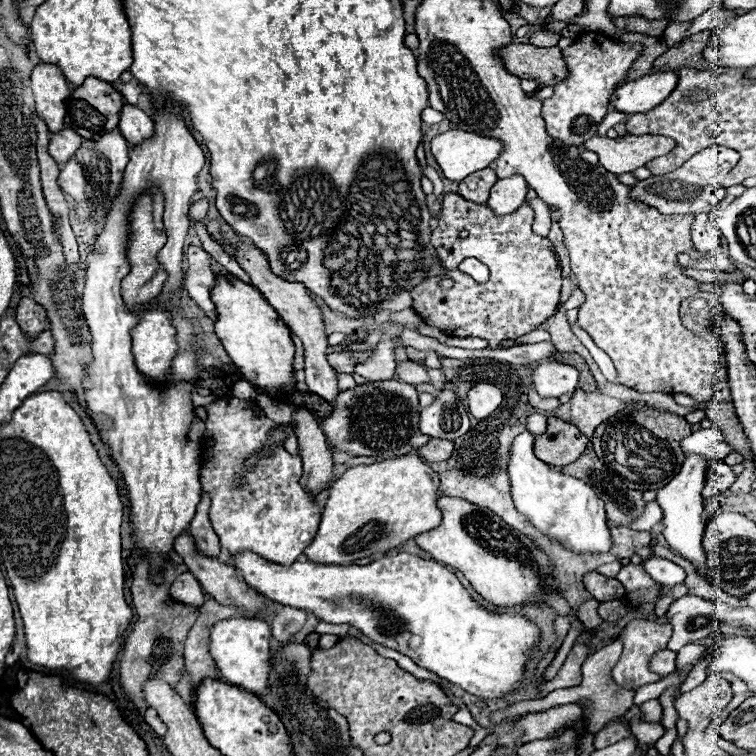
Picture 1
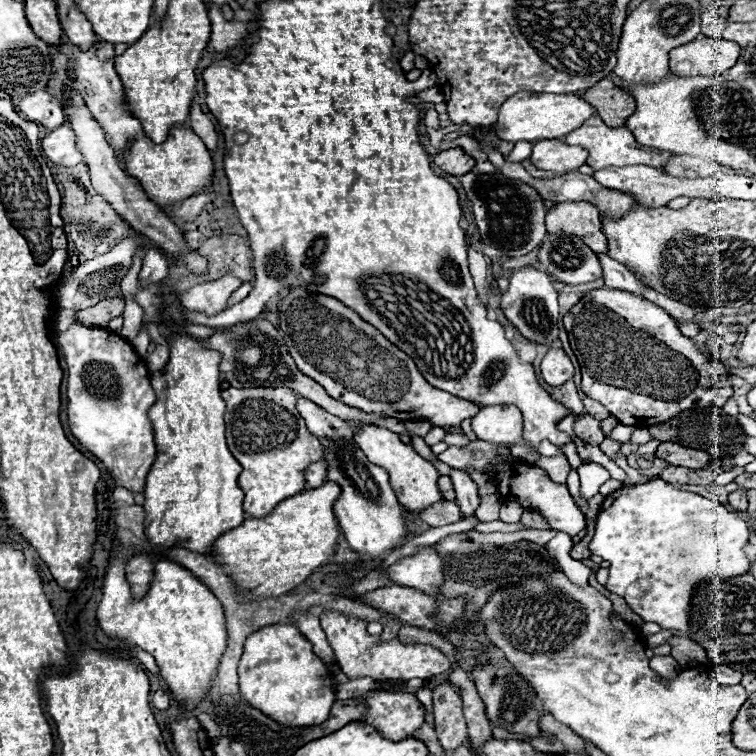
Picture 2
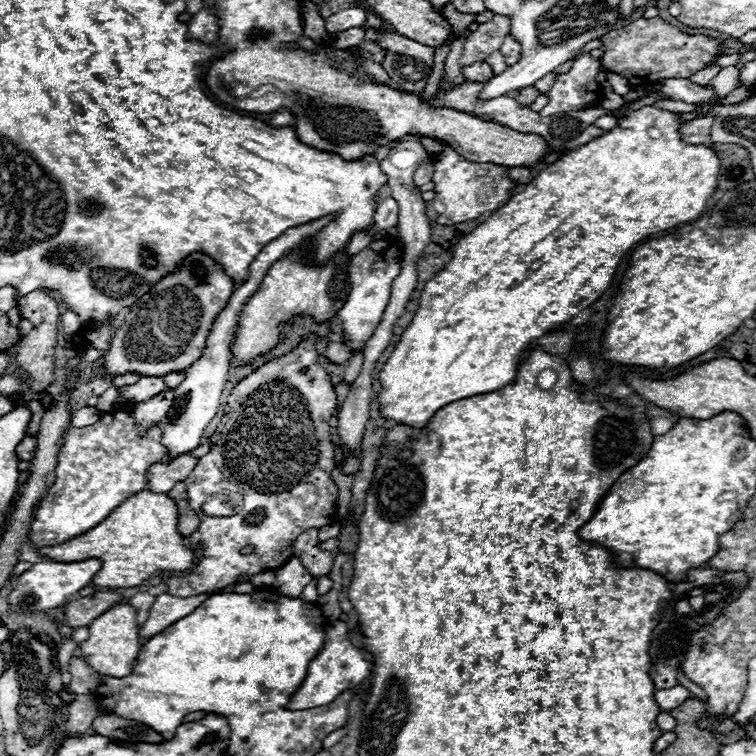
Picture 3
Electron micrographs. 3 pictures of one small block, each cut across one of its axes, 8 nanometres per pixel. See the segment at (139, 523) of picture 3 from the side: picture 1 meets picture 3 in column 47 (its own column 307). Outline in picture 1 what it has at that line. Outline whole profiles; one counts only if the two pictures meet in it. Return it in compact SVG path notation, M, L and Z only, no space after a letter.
M406 454L392 460L382 460L374 464L362 464L348 468L328 490L326 508L318 526L318 534L304 554L318 564L350 564L358 558L368 558L374 554L388 554L404 542L434 530L442 522L442 512L436 508L438 502L438 474L422 460L418 454Z

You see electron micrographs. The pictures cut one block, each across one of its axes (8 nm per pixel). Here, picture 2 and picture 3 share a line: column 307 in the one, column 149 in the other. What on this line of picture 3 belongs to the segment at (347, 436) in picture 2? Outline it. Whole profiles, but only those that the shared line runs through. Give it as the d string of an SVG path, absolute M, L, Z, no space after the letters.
M166 388L164 392L156 394L154 398L134 404L134 418L136 422L140 422L140 432L144 432L154 422L162 420L168 414L168 410L172 408L172 402L174 402L174 388Z

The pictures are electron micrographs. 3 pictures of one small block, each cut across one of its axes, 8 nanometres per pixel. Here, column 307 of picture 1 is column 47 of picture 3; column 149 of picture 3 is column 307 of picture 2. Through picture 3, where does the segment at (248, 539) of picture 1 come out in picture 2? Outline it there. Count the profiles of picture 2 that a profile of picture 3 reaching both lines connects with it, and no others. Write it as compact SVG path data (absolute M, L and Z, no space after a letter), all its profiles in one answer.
M228 388L222 392L226 400L226 438L228 448L234 458L242 464L242 474L238 478L238 486L244 490L244 510L252 518L264 518L270 514L284 498L292 498L306 490L306 468L314 462L322 460L324 446L316 436L306 430L302 416L296 410L296 392L288 388Z

